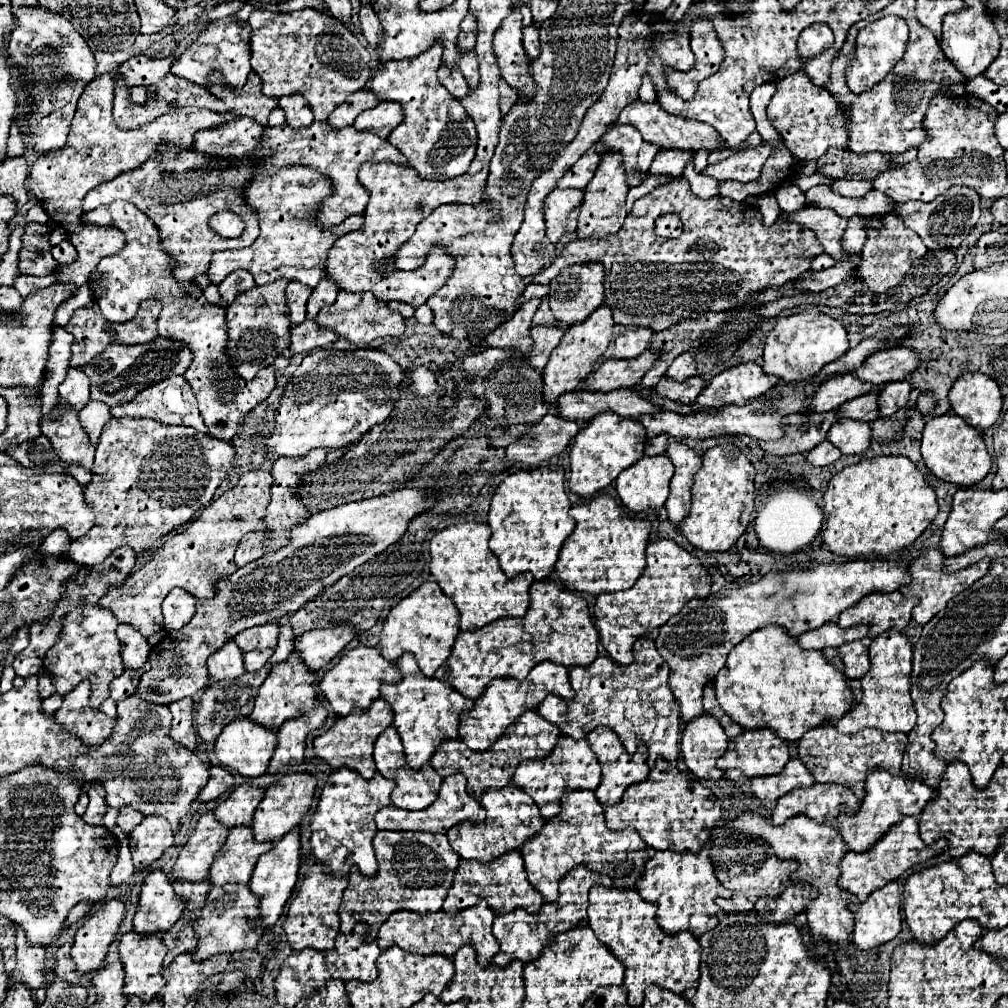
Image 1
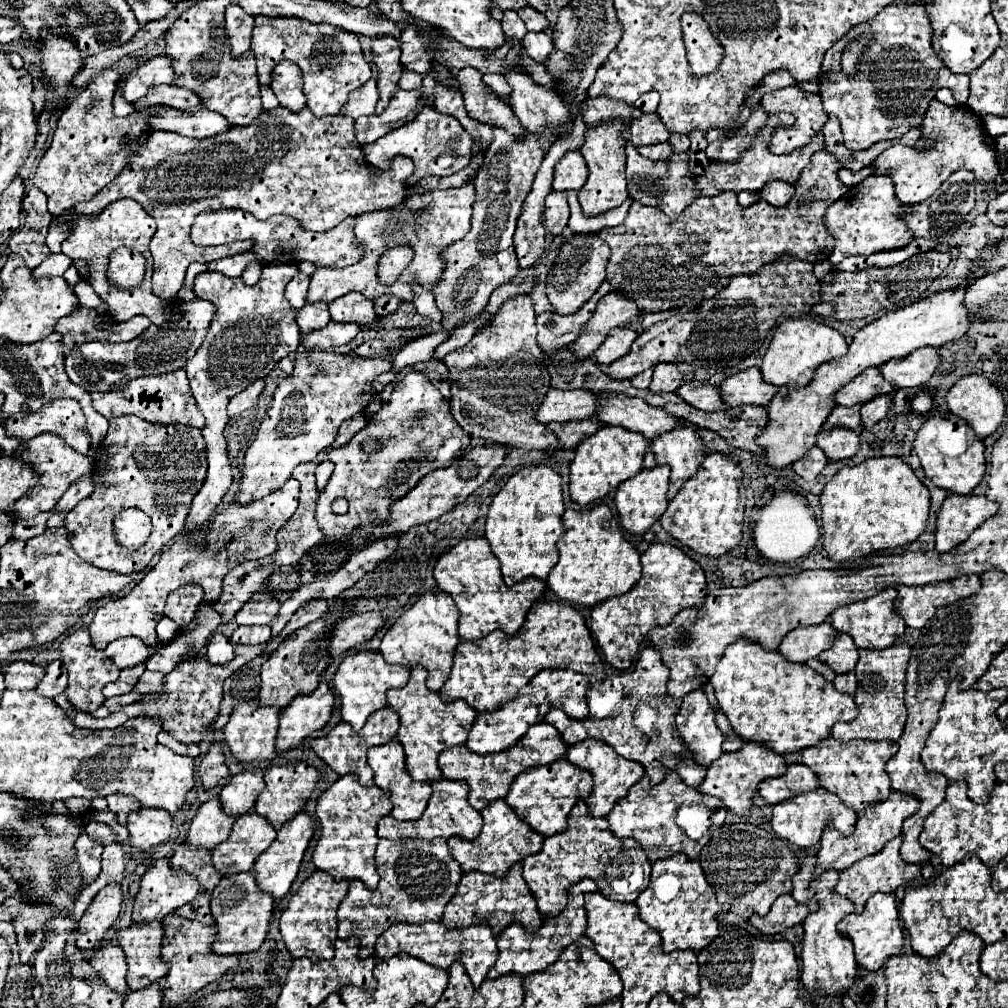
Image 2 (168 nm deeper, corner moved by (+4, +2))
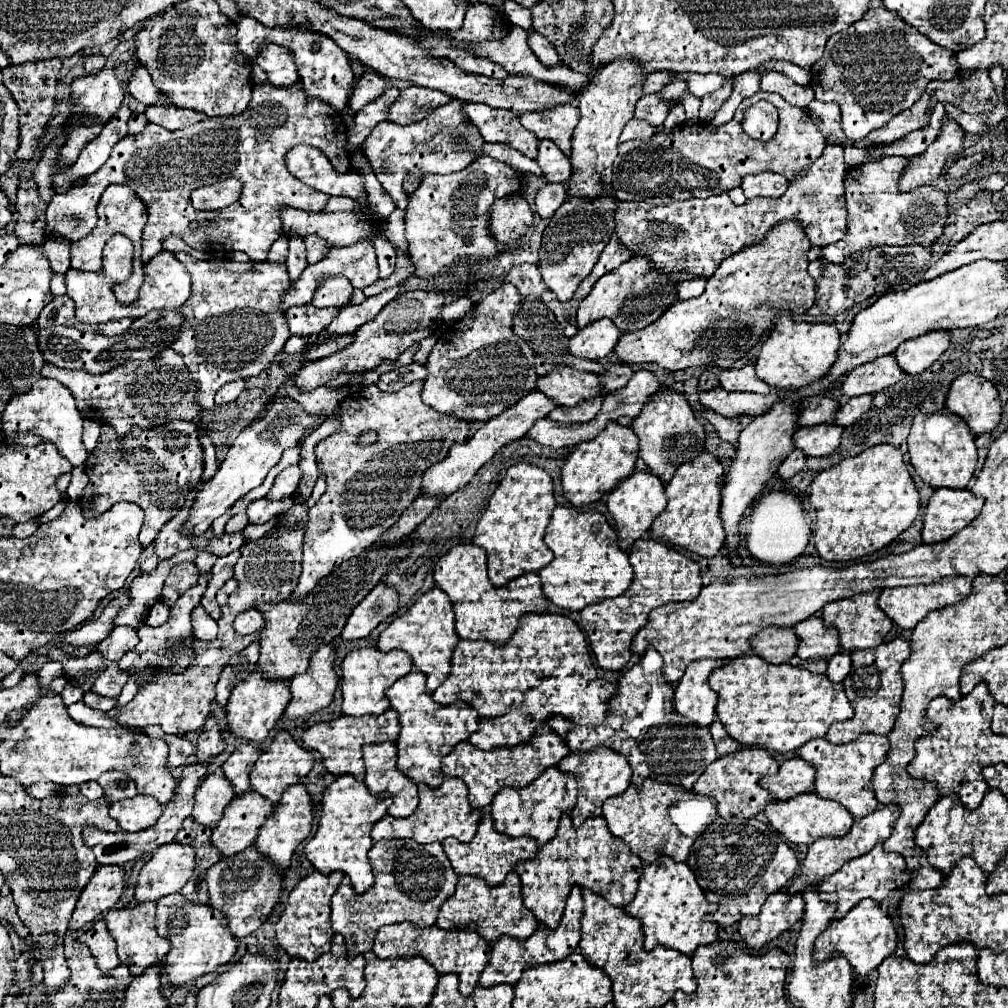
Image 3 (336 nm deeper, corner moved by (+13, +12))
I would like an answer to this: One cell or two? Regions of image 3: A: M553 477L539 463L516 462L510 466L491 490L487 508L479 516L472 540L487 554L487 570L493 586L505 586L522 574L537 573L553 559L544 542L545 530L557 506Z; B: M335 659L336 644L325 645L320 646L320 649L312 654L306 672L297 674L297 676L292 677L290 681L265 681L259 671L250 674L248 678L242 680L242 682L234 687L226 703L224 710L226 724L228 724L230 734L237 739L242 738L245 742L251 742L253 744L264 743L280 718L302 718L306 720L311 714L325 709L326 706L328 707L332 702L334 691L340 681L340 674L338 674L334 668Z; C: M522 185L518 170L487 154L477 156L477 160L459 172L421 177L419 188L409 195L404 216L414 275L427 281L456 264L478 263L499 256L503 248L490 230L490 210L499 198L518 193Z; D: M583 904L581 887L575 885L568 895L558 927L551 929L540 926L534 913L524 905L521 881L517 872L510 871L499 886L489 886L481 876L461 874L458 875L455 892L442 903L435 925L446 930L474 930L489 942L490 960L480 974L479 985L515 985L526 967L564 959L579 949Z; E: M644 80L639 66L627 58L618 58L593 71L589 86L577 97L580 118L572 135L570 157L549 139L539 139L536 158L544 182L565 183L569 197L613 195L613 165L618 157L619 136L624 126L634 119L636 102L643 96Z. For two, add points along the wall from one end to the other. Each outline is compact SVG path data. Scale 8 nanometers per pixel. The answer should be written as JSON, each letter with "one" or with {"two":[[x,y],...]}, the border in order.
{"A":"one","B":{"two":[[289,681],[290,696],[281,717]]},"C":"one","D":{"two":[[539,925],[530,935],[523,939],[503,934],[490,944]]},"E":{"two":[[570,157],[571,175],[567,183]]}}

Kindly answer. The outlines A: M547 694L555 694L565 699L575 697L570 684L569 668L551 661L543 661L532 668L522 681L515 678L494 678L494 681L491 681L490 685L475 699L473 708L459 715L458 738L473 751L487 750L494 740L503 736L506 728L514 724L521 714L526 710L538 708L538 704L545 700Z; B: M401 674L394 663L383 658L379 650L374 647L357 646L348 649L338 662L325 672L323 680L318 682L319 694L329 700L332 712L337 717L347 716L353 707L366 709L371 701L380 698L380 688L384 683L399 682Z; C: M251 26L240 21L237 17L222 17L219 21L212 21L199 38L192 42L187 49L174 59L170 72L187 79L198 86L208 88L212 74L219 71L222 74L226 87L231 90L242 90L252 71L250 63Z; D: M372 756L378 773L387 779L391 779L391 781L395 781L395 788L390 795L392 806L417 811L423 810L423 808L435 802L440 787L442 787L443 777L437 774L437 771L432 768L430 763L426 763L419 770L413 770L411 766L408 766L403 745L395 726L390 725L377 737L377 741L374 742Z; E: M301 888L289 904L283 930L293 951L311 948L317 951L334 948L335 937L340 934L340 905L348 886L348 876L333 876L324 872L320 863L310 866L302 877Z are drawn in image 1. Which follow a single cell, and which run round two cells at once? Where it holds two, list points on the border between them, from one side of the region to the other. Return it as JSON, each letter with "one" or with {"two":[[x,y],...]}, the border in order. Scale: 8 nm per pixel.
{"A":"one","B":"one","C":"one","D":"one","E":"one"}

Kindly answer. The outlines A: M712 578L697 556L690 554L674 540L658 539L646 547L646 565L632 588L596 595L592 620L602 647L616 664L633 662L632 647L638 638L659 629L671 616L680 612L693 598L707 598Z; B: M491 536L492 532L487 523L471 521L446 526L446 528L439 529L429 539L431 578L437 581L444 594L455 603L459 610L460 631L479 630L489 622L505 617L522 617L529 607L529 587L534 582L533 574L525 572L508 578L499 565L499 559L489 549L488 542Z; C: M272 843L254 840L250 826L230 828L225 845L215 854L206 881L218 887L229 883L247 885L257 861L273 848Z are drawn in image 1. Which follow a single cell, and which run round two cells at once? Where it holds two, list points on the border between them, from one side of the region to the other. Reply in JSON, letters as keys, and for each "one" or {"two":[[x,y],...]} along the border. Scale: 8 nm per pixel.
{"A":"one","B":"one","C":"one"}

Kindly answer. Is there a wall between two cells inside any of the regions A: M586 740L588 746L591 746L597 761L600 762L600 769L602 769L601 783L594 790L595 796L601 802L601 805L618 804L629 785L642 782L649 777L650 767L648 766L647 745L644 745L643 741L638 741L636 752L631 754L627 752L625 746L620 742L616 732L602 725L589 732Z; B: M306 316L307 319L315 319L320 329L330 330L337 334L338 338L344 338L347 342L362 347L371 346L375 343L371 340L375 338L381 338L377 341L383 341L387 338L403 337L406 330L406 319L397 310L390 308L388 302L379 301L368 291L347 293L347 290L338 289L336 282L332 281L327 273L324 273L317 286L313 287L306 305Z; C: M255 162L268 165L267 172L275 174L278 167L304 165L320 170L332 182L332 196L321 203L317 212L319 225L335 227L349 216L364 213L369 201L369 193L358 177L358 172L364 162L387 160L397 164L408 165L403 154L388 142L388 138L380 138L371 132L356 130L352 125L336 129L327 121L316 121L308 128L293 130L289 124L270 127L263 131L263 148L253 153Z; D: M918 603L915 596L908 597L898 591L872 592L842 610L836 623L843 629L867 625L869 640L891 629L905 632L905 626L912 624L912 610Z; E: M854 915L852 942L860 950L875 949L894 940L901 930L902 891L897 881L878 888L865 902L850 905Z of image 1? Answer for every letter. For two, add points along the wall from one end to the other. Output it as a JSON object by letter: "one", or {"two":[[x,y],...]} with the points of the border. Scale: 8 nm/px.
{"A":"one","B":{"two":[[339,289],[334,300],[325,305],[313,318]]},"C":"one","D":"one","E":"one"}

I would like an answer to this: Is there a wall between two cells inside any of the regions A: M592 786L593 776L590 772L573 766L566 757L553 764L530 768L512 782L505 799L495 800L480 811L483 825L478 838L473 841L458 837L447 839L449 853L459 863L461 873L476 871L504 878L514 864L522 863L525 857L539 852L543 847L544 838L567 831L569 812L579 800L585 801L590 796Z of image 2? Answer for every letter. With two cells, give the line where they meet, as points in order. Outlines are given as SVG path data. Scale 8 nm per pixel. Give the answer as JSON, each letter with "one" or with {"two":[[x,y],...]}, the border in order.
{"A":{"two":[[505,799],[504,801],[521,820],[544,837]]}}

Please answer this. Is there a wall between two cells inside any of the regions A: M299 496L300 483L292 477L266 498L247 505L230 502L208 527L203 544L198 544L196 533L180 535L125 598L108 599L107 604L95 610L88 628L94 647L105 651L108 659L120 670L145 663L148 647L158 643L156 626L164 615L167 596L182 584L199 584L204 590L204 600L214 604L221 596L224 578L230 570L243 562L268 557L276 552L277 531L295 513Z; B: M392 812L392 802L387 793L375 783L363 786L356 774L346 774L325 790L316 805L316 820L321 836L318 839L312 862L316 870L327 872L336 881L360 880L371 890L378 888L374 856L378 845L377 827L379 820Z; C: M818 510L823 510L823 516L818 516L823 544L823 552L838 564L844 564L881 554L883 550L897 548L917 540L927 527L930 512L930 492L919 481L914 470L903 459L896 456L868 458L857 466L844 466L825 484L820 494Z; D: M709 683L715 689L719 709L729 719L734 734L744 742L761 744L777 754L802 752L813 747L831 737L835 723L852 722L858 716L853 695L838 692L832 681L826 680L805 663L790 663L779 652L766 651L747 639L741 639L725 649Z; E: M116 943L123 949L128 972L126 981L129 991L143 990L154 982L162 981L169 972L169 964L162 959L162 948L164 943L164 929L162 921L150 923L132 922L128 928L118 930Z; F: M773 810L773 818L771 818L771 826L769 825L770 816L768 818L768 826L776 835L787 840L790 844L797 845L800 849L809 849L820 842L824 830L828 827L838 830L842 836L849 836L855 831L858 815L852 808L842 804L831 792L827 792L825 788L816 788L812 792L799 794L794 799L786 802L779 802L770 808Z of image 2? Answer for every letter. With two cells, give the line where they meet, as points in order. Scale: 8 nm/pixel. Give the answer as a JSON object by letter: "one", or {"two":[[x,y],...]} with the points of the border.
{"A":{"two":[[147,647],[138,637],[126,636],[112,640],[104,650]]},"B":"one","C":"one","D":"one","E":"one","F":"one"}

